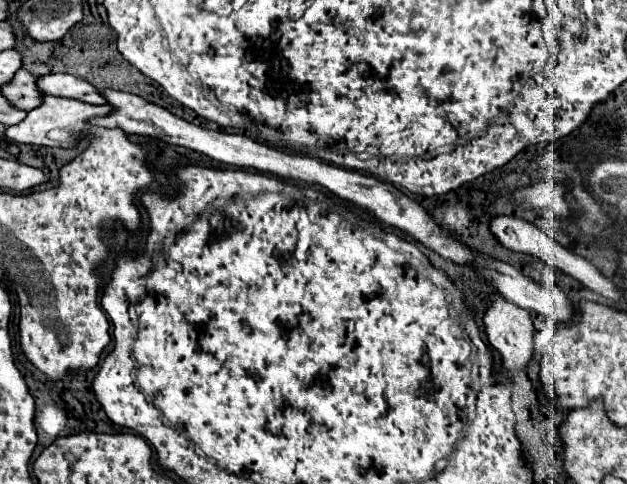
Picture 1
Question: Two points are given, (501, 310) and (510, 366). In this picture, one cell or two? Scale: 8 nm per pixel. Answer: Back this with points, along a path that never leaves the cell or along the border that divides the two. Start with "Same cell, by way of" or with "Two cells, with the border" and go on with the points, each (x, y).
Same cell, by way of (521, 338), (518, 353)

